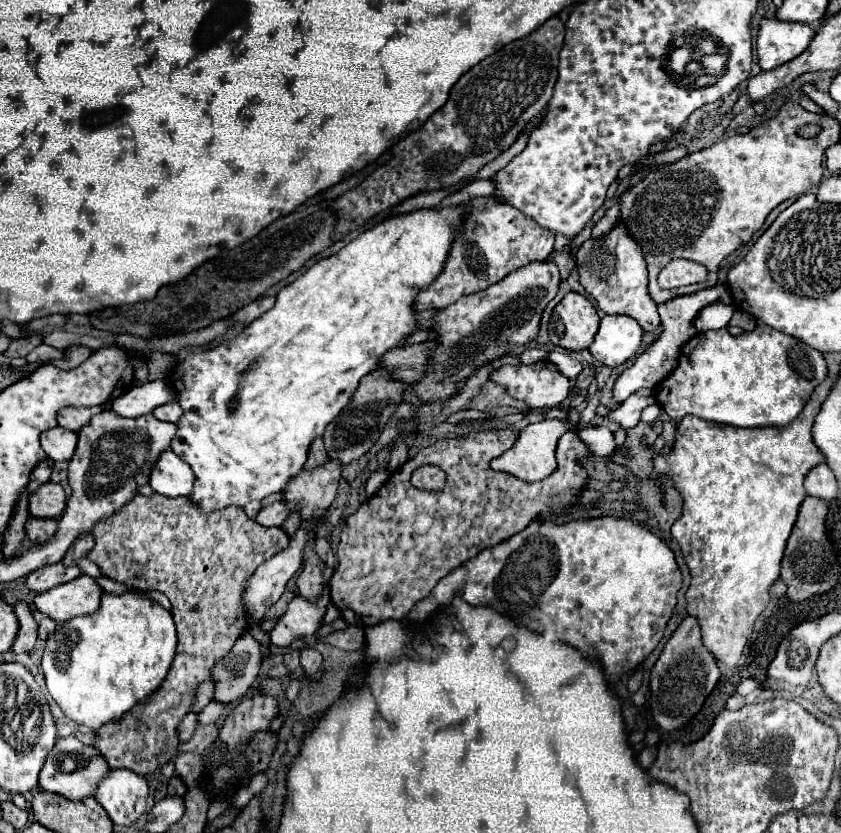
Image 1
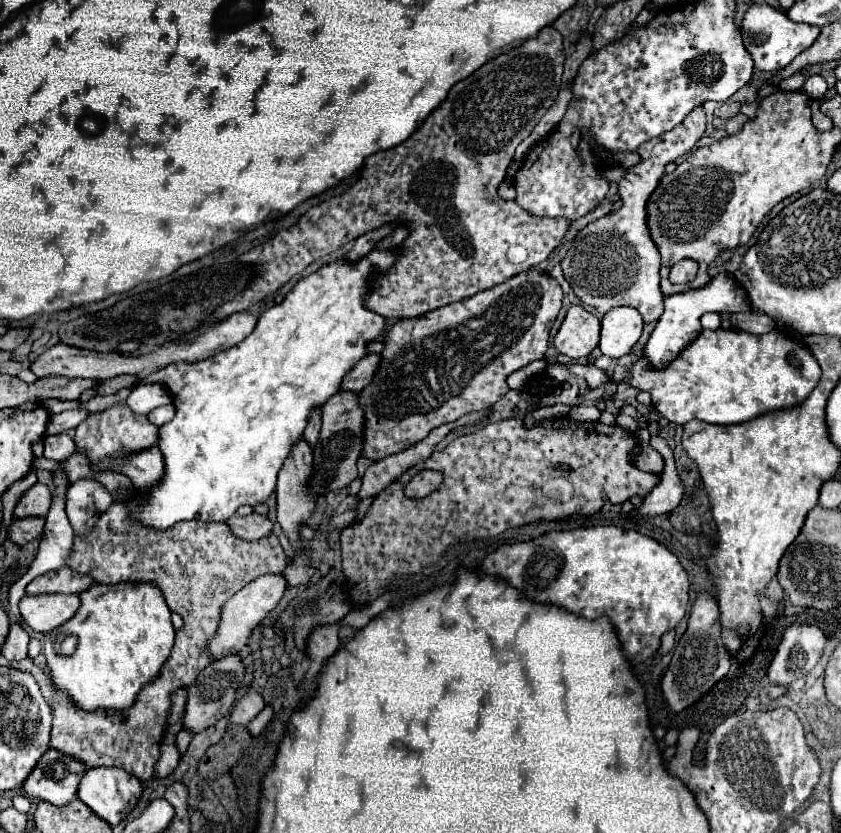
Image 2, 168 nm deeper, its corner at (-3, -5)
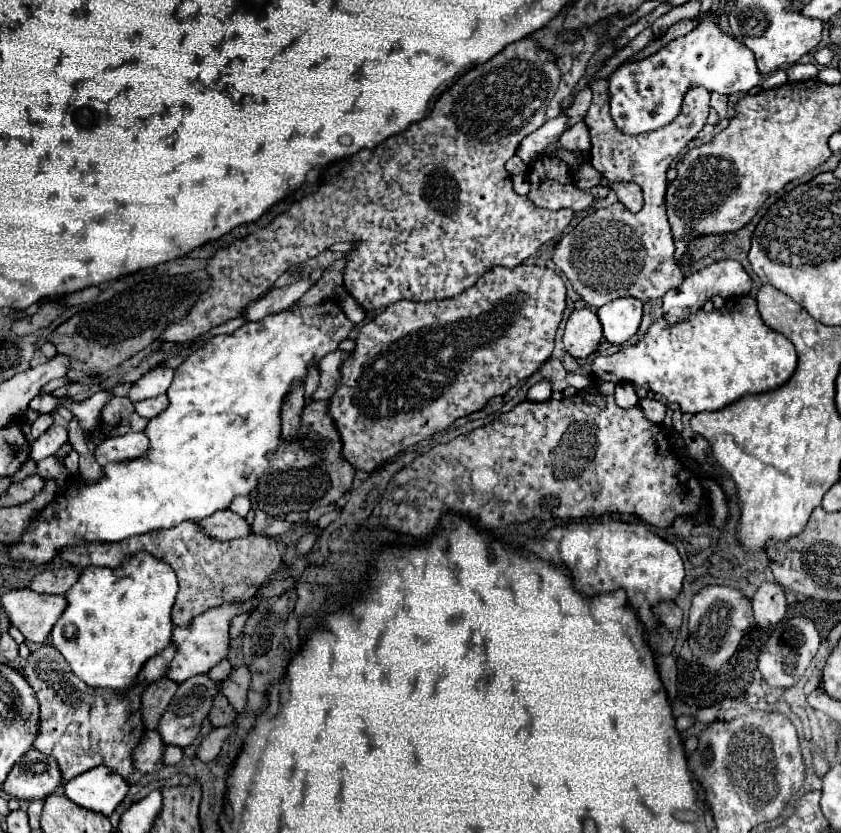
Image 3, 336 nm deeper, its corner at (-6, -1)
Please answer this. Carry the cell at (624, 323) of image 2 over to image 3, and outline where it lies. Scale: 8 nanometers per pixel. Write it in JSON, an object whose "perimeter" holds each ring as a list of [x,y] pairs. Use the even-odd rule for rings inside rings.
{"perimeter":[[[618,298],[598,308],[598,318],[604,326],[604,338],[610,344],[628,342],[642,320],[642,302],[638,298]]]}

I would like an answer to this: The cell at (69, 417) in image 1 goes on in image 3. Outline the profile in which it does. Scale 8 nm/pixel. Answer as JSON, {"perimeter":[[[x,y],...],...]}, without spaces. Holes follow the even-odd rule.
{"perimeter":[[[40,414],[34,422],[32,422],[32,430],[30,430],[30,436],[28,436],[28,440],[36,440],[40,434],[44,434],[50,426],[54,424],[54,418],[52,418],[52,414]]]}

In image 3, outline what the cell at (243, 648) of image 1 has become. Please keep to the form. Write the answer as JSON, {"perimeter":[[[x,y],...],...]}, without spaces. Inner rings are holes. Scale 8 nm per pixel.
{"perimeter":[[[198,674],[198,676],[192,676],[190,680],[182,682],[178,686],[178,692],[176,696],[172,698],[168,710],[162,714],[160,718],[160,724],[158,724],[158,732],[162,736],[162,740],[166,744],[176,744],[176,746],[190,746],[196,736],[200,734],[200,728],[202,728],[202,722],[208,718],[210,710],[212,710],[212,702],[214,702],[214,696],[220,694],[220,686],[222,682],[218,680],[212,680],[208,674]]]}

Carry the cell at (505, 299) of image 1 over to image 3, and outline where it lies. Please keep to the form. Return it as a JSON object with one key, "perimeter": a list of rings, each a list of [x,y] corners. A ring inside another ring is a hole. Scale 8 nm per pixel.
{"perimeter":[[[522,264],[514,270],[510,268],[490,268],[472,288],[468,288],[466,292],[448,298],[448,300],[440,300],[440,302],[410,302],[410,300],[400,300],[396,304],[390,304],[384,312],[376,314],[374,320],[370,320],[368,324],[364,324],[360,328],[360,336],[356,338],[356,350],[354,354],[342,364],[342,386],[336,390],[336,394],[330,398],[330,416],[336,422],[336,428],[342,436],[342,454],[344,458],[356,468],[356,470],[366,470],[372,472],[376,470],[382,462],[386,462],[388,458],[396,456],[398,452],[406,450],[408,446],[414,446],[430,436],[434,436],[436,432],[448,428],[456,418],[472,414],[480,408],[484,408],[484,404],[494,398],[494,396],[502,396],[506,394],[512,386],[516,386],[520,380],[528,378],[530,374],[534,374],[544,360],[550,358],[552,350],[554,350],[554,334],[556,328],[562,320],[562,312],[566,308],[566,288],[562,278],[550,270],[550,268],[540,268],[540,266],[528,266]]]}

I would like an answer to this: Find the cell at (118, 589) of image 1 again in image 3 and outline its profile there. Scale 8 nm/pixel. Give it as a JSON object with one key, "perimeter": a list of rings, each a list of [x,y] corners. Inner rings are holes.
{"perimeter":[[[62,566],[58,570],[46,568],[32,578],[30,590],[46,592],[46,594],[66,594],[68,588],[74,586],[78,578],[80,578],[80,572],[72,566]]]}

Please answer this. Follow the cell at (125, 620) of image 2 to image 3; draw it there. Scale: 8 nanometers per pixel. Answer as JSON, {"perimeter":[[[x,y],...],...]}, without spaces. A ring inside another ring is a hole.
{"perimeter":[[[146,552],[118,570],[84,568],[80,580],[66,592],[68,608],[50,632],[52,644],[84,684],[126,690],[142,664],[170,644],[174,628],[170,612],[176,592],[178,582],[172,568]]]}

